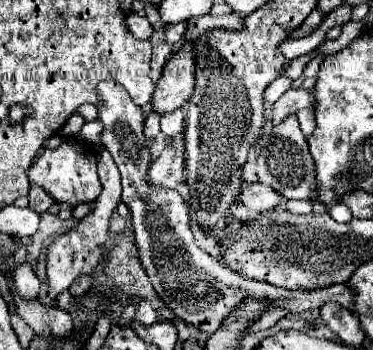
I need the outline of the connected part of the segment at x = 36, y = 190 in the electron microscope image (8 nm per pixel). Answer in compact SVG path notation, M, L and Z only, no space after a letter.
M34 183L30 185L28 197L30 197L30 209L34 209L36 213L44 213L56 203L40 185L34 185Z

